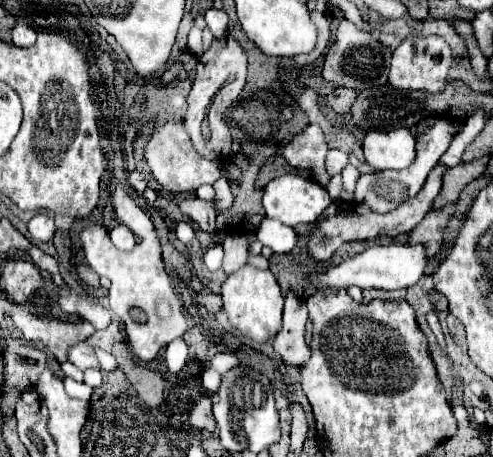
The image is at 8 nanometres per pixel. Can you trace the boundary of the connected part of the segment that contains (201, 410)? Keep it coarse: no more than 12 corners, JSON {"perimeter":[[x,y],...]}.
{"perimeter":[[200,397],[196,401],[196,419],[188,423],[200,430],[213,432],[212,401]]}

